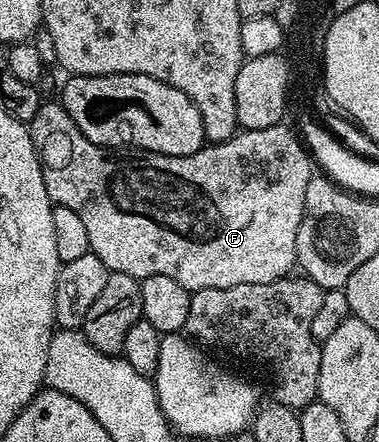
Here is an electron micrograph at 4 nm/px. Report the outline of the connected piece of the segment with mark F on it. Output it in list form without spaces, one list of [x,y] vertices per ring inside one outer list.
[[[44,102],[36,110],[36,118],[28,121],[30,137],[38,150],[38,161],[42,163],[44,174],[44,186],[48,190],[48,198],[51,204],[67,207],[72,210],[84,222],[88,230],[89,251],[104,262],[104,266],[110,272],[128,274],[135,280],[141,281],[152,274],[165,274],[180,282],[180,286],[189,288],[191,293],[209,288],[227,288],[228,286],[240,286],[241,284],[263,284],[273,280],[283,279],[291,267],[295,267],[298,258],[296,238],[300,230],[300,222],[304,214],[304,194],[308,194],[308,182],[315,175],[316,168],[312,163],[311,155],[300,136],[290,136],[283,129],[252,130],[247,128],[239,130],[226,140],[207,143],[196,154],[187,156],[165,156],[155,152],[143,152],[141,154],[115,154],[109,148],[101,148],[92,143],[72,122],[68,110],[62,108],[61,103]]]

